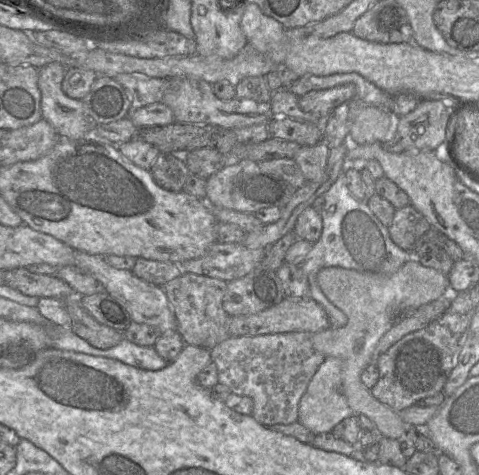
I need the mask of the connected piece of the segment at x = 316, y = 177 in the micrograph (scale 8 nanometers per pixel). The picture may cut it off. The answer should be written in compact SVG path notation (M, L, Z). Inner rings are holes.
M322 141L316 145L301 146L293 159L307 181L321 181L326 170L330 146Z

